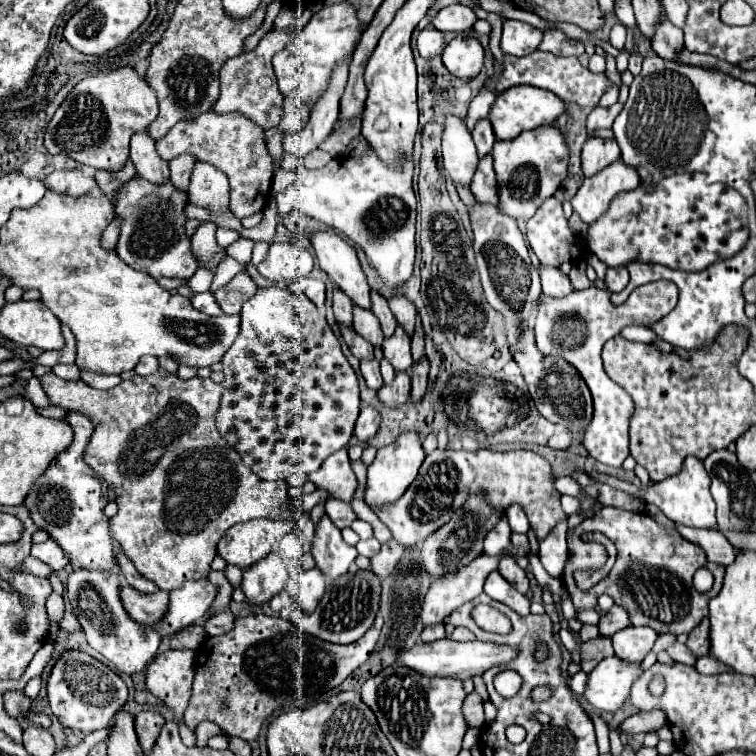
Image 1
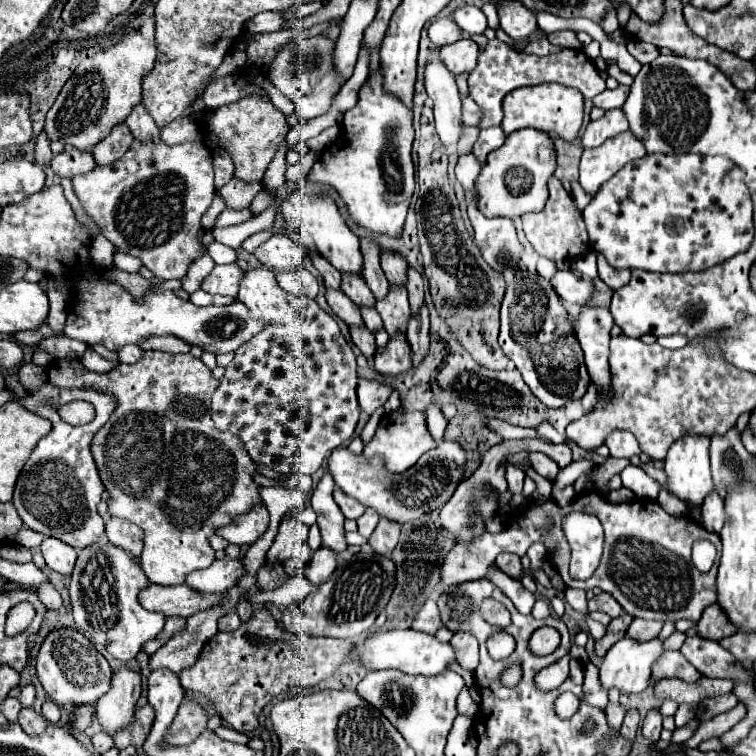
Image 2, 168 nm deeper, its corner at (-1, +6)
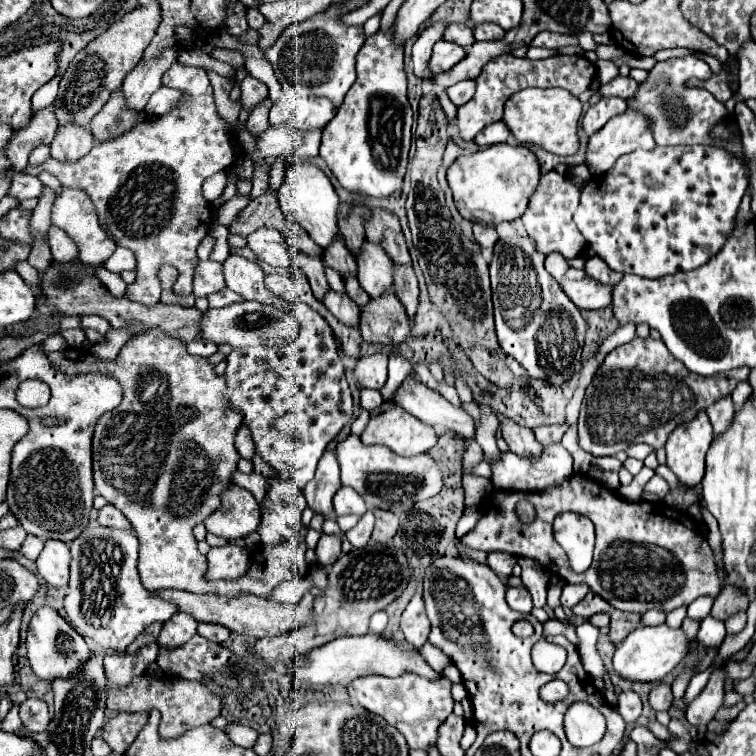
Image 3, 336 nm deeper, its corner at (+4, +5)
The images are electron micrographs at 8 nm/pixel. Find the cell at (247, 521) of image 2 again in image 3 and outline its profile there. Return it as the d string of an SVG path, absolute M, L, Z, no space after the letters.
M230 484L226 492L220 494L220 500L220 512L212 512L204 520L208 532L226 540L240 540L258 528L260 504L248 490Z

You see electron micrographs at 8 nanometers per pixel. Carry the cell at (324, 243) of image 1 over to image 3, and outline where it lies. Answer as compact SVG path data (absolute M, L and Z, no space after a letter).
M298 162L294 166L290 166L284 174L284 182L278 188L278 204L282 214L288 220L296 220L308 234L310 238L326 248L334 242L334 238L338 236L338 220L336 220L336 212L338 212L338 194L330 182L330 178L316 168L314 164L306 164L306 162Z

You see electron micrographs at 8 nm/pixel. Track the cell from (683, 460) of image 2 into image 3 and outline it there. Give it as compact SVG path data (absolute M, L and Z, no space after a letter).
M698 412L694 420L672 430L666 442L668 468L688 486L700 484L704 478L704 456L712 442L712 424L706 412Z

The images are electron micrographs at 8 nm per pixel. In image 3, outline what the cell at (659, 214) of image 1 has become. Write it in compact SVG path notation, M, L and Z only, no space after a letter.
M656 146L654 150L624 154L604 176L592 176L582 188L574 222L612 270L642 278L660 278L700 268L724 246L726 238L732 234L734 218L746 188L746 166L720 146Z

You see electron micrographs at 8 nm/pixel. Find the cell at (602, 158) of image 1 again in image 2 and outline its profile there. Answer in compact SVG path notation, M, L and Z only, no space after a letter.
M621 109L607 111L599 121L591 121L583 133L583 147L593 149L605 143L607 139L627 131L627 119Z

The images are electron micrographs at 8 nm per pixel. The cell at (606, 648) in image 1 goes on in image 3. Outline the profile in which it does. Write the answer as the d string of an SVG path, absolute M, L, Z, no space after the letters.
M612 612L610 620L610 638L614 644L620 644L632 630L640 626L640 616L642 614L632 614L632 612Z

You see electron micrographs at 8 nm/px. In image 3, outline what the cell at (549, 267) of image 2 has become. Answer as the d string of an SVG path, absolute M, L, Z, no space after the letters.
M558 252L548 254L548 258L546 258L546 270L548 270L556 280L562 280L562 276L566 274L568 268L570 268L570 266L568 266L568 260L566 260L564 256L560 256Z

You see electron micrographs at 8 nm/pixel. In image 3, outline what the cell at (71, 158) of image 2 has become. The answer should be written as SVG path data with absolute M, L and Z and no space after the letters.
M64 124L58 126L50 150L56 160L76 162L90 152L92 144L94 144L94 136L88 128L78 124Z

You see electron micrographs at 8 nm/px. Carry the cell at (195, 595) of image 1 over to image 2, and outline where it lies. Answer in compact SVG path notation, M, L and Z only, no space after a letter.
M223 557L223 559L213 561L213 565L207 569L189 573L185 579L185 585L193 587L201 595L223 593L225 589L235 585L241 575L243 575L241 561L233 561L229 557Z

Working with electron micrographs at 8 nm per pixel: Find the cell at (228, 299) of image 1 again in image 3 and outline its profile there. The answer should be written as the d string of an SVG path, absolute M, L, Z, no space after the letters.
M198 262L194 270L194 296L208 296L218 290L222 290L224 284L224 274L222 274L222 264L220 262Z

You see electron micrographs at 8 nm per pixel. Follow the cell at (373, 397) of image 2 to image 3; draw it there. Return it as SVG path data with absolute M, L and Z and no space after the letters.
M376 352L370 356L364 356L358 360L354 368L354 376L360 382L362 388L374 388L380 390L388 378L388 354L386 352Z

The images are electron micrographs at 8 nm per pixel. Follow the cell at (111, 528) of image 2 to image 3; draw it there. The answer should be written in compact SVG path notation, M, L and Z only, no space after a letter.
M106 504L104 508L100 508L98 512L98 522L102 526L112 526L112 528L130 528L130 522L124 518L124 514L120 510L116 510L112 504Z

